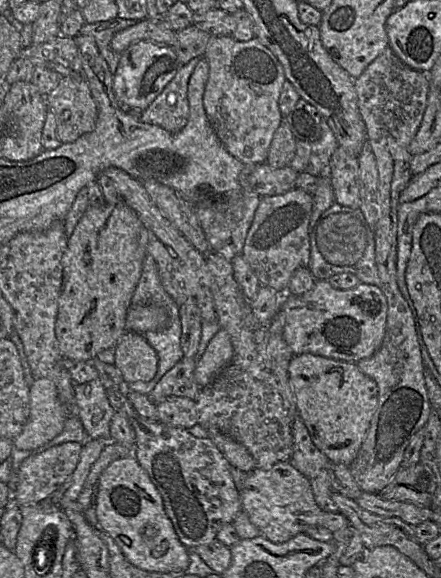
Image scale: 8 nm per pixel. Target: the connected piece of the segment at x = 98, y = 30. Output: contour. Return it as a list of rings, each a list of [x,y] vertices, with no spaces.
[[[117,16],[108,21],[85,23],[78,35],[90,36],[94,39],[100,55],[108,64],[111,73],[114,74],[118,67],[120,53],[112,49],[111,40],[115,33],[134,25],[137,21],[139,20],[123,19]]]

